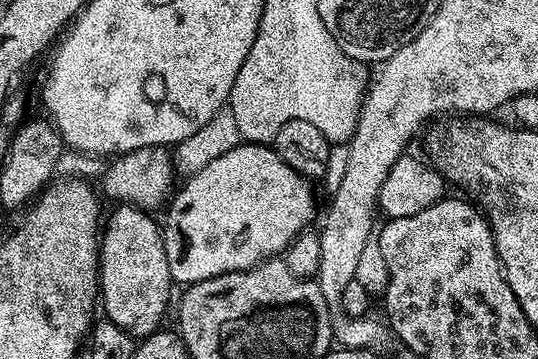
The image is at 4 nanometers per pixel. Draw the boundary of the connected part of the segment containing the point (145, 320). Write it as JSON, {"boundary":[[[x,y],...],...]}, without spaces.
{"boundary":[[[120,205],[112,216],[107,216],[102,227],[102,238],[98,243],[98,299],[104,303],[107,322],[118,325],[128,335],[137,340],[145,339],[161,330],[164,310],[168,307],[168,298],[172,295],[174,280],[170,273],[170,265],[166,261],[164,236],[159,222],[156,223],[149,212],[140,207]]]}

